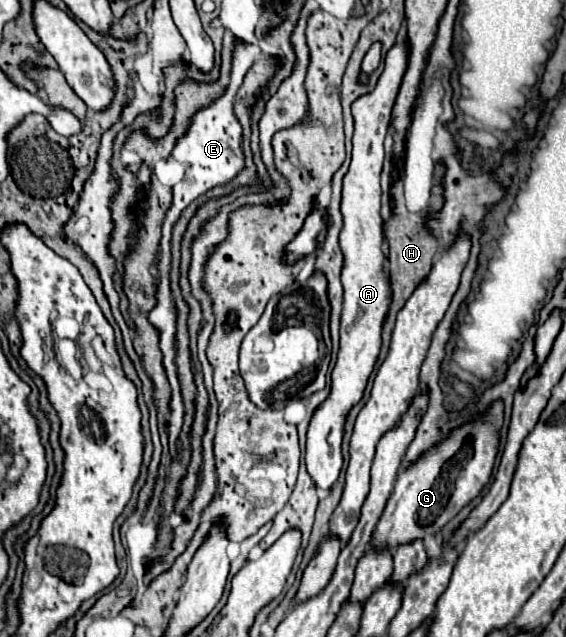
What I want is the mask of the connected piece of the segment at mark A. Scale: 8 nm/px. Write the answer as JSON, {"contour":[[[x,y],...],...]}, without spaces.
{"contour":[[[395,44],[385,58],[385,70],[373,92],[353,102],[353,152],[347,174],[343,176],[341,214],[343,228],[339,234],[339,246],[343,252],[341,282],[345,288],[343,314],[341,314],[341,340],[337,362],[331,372],[331,392],[315,408],[307,428],[307,472],[321,490],[329,490],[343,466],[341,438],[347,414],[363,398],[363,390],[373,372],[375,360],[381,348],[381,328],[391,302],[391,286],[383,274],[383,230],[381,230],[381,170],[385,162],[385,134],[391,120],[391,108],[401,86],[403,72],[407,68],[407,44]]]}

